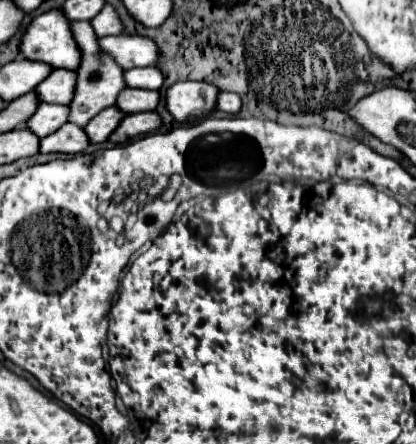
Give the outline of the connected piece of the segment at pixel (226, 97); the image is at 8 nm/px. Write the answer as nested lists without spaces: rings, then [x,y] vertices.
[[[220,93],[218,95],[218,109],[226,111],[226,113],[238,113],[240,107],[242,107],[240,95],[232,95],[232,93]]]

